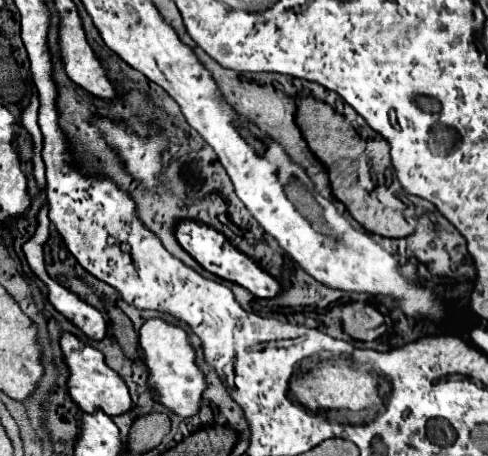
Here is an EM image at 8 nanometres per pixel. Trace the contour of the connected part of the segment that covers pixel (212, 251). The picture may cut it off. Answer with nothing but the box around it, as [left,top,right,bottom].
[174,222,280,298]

